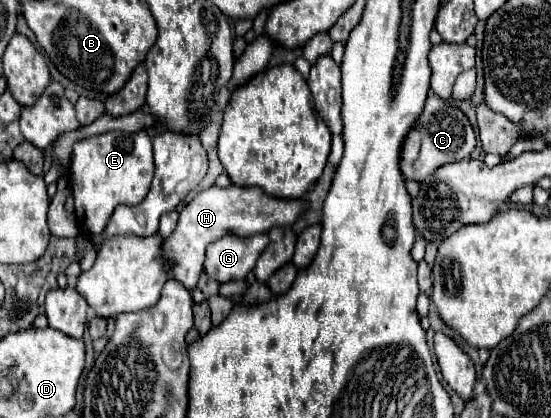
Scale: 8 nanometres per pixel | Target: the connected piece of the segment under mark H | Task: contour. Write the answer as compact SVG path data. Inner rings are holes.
M235 184L227 188L211 186L199 192L183 208L175 232L165 240L163 254L167 260L173 262L171 276L177 282L181 282L187 290L193 290L203 272L207 244L225 234L247 238L253 234L267 234L275 226L289 226L289 224L293 226L307 208L309 208L307 198L277 198L261 192L259 188L241 188Z

